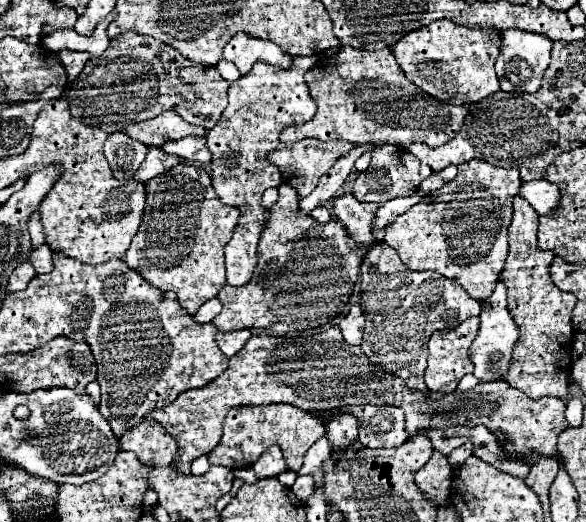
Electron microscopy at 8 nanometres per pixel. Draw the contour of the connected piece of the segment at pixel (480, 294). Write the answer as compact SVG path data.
M474 159L458 167L458 175L438 191L422 197L418 205L400 215L386 229L384 243L394 247L402 263L414 271L436 271L456 279L470 297L484 301L492 295L508 255L508 227L512 199L522 179L516 169L494 167Z

